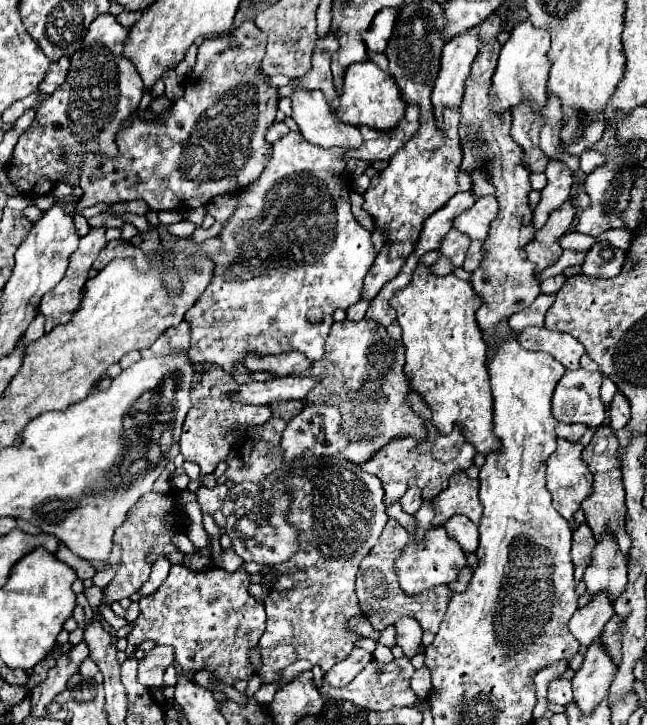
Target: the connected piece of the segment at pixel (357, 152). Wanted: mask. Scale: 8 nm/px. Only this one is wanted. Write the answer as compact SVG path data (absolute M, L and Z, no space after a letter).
M408 104L404 118L400 120L400 124L396 124L396 128L392 128L392 132L368 132L368 128L360 128L364 142L360 148L354 150L350 148L348 156L368 162L388 160L400 146L404 146L404 142L410 140L416 128L418 128L418 108Z

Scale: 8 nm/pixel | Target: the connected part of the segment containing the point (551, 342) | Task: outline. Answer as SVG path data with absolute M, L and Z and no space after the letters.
M524 328L518 332L518 342L526 350L540 350L552 354L568 370L580 368L580 356L584 354L584 346L568 334L550 332L546 328Z

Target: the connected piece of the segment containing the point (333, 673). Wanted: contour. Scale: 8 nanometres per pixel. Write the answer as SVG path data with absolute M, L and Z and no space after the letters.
M355 647L352 650L352 654L346 660L342 660L340 664L336 664L324 678L334 686L346 686L364 668L364 664L368 664L370 658L372 658L370 652L363 648Z

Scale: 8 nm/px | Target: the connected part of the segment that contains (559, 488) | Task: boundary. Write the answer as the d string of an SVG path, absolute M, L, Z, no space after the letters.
M558 438L558 448L546 462L546 480L552 504L560 516L572 522L582 500L592 492L592 472L582 460L584 446Z

